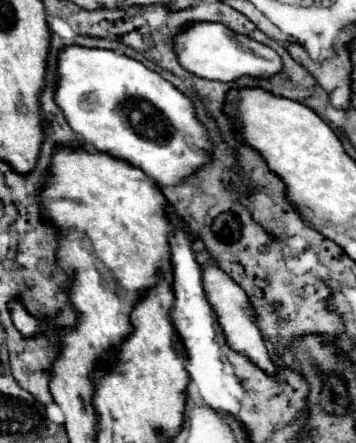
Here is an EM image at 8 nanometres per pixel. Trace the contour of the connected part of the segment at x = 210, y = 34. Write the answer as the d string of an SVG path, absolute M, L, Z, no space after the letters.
M193 23L191 27L185 27L181 35L177 35L175 45L181 65L189 73L203 79L231 83L243 75L249 75L253 79L271 79L283 71L283 61L271 47L247 35L239 35L221 23Z

